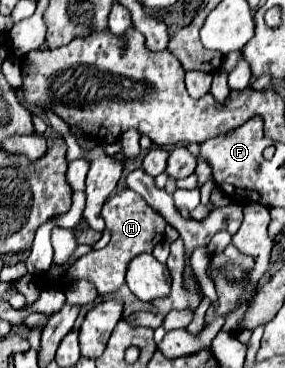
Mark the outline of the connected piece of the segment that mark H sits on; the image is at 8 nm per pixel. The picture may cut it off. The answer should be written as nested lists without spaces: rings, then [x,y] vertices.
[[[125,188],[119,194],[115,194],[113,198],[109,198],[101,210],[101,216],[103,216],[107,228],[111,230],[109,246],[81,256],[69,268],[69,274],[75,280],[85,278],[85,280],[93,282],[97,286],[99,294],[111,294],[119,286],[125,284],[125,270],[127,270],[127,264],[131,262],[131,258],[137,254],[143,254],[143,252],[153,252],[155,244],[159,244],[163,240],[167,222],[159,214],[155,214],[137,192],[133,192],[129,188]]]

